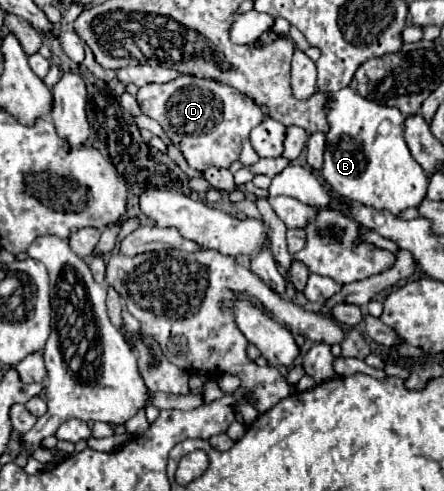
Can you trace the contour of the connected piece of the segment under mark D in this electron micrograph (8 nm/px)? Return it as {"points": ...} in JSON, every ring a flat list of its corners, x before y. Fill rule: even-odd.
{"points":[[183,75,163,85,145,85,137,93,137,103,143,115,155,119,165,129,169,139,187,159,189,167,197,171,207,167,229,167,237,161,249,131,263,121,263,111,247,95,219,81,199,79,193,75]]}

